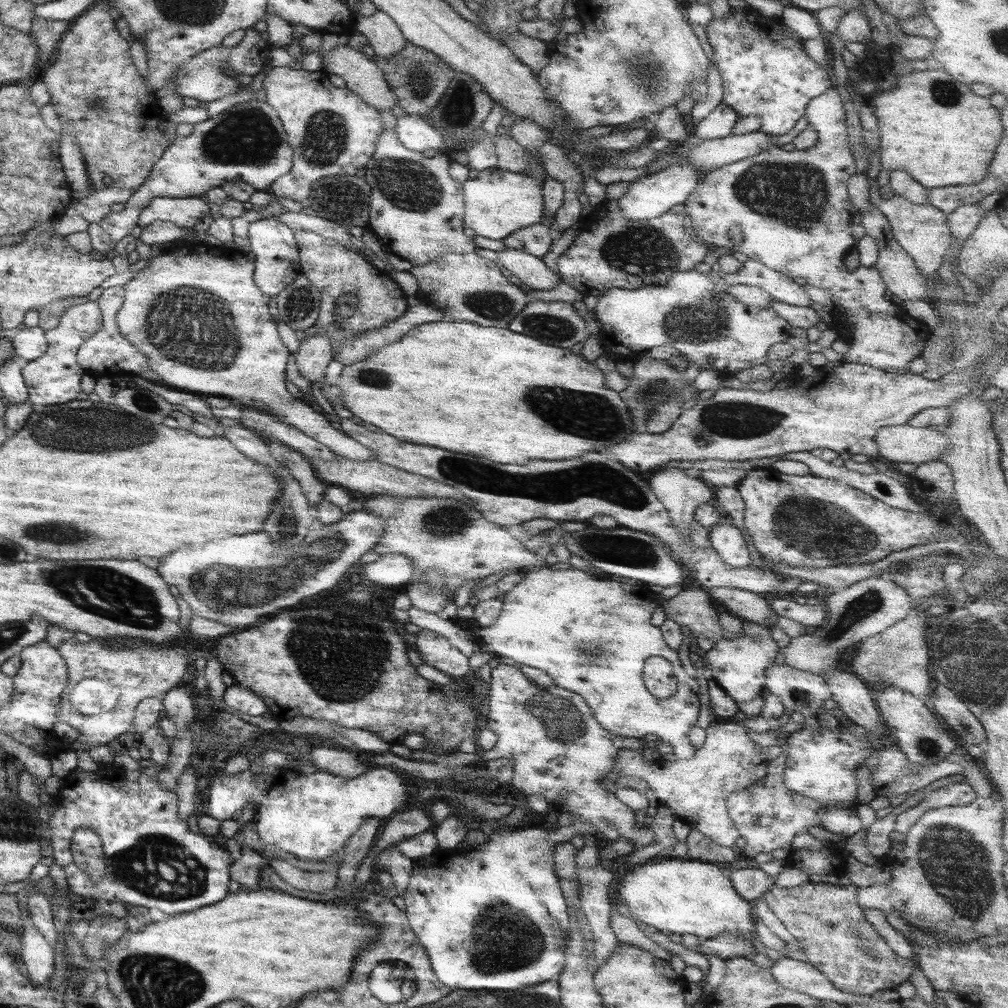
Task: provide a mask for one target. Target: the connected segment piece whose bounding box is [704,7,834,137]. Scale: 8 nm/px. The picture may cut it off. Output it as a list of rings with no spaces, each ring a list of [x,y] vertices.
[[[731,7],[725,20],[711,20],[704,28],[712,48],[712,64],[722,84],[722,103],[733,109],[738,118],[759,116],[759,131],[768,135],[785,134],[801,116],[807,102],[834,86],[831,76],[807,57],[801,39],[794,39],[782,29],[778,19],[765,18],[751,8]]]

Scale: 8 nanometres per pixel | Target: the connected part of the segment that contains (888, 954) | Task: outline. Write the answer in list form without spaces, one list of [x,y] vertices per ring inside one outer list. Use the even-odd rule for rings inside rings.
[[[809,882],[787,889],[779,888],[773,884],[767,892],[762,894],[762,897],[775,918],[799,943],[800,950],[805,954],[807,962],[819,970],[821,975],[828,982],[831,982],[831,985],[837,990],[849,994],[870,996],[877,990],[894,990],[903,982],[908,981],[914,970],[914,961],[897,956],[865,920],[862,908],[856,901],[857,889],[858,887],[854,884],[841,886]]]

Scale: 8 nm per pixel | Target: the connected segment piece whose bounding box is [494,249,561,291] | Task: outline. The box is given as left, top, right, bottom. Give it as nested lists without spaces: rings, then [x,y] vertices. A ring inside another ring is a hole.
[[[511,249],[497,251],[494,264],[508,270],[531,290],[551,290],[561,282],[541,259],[523,251]]]

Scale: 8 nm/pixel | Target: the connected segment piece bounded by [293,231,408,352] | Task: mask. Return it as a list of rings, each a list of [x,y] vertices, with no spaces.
[[[295,231],[294,242],[298,249],[298,260],[300,274],[309,281],[309,284],[319,293],[318,313],[311,326],[311,333],[325,337],[331,343],[331,349],[336,350],[343,341],[355,339],[359,335],[379,328],[384,324],[399,318],[406,310],[406,296],[390,277],[375,269],[369,262],[353,251],[353,247],[345,248],[329,239],[306,232]]]

